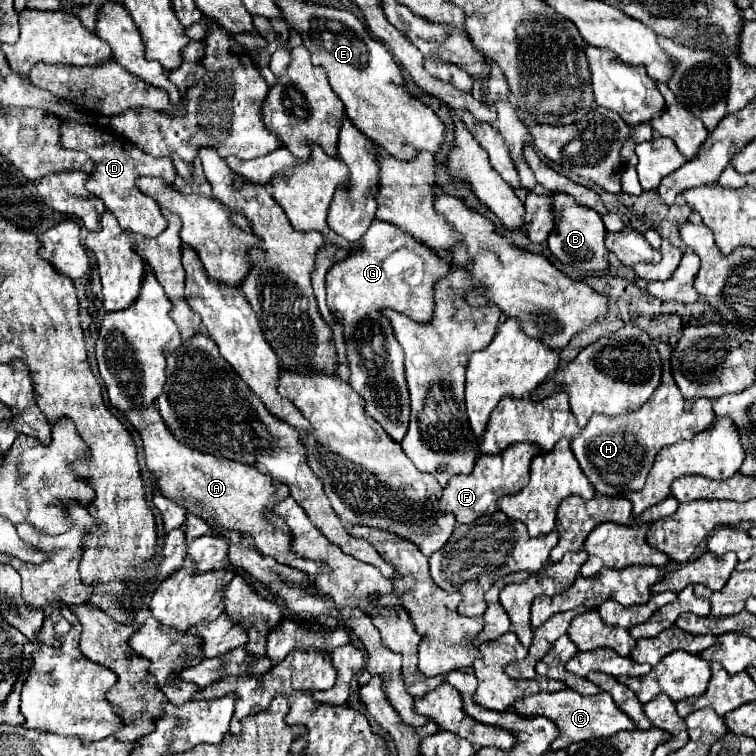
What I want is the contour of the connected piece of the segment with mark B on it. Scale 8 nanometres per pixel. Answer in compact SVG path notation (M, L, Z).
M564 193L554 195L554 213L556 213L556 229L548 237L548 249L552 251L552 255L562 263L568 263L580 271L608 269L610 251L604 247L606 227L602 223L602 217L594 209L576 203L572 197L566 197Z

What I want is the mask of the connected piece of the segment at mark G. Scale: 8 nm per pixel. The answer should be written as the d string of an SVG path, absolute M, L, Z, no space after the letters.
M374 219L370 229L362 235L360 245L354 253L350 253L346 259L334 263L330 271L326 273L326 293L328 293L328 305L334 315L338 315L338 321L344 325L346 333L346 349L348 349L348 371L350 379L348 383L360 393L360 397L366 403L366 413L376 419L384 431L394 439L402 441L410 417L410 393L406 389L404 379L404 353L398 341L394 341L394 333L390 329L390 323L386 317L382 317L380 309L390 307L398 313L404 313L406 317L414 321L430 321L432 317L432 303L434 303L434 283L448 275L450 265L442 255L438 255L428 245L416 241L412 235L404 233L400 227Z

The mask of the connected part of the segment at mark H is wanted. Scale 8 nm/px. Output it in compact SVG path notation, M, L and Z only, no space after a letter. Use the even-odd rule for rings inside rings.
M658 343L658 353L662 357L662 381L652 393L650 401L634 413L622 417L594 415L588 425L580 431L576 439L570 441L570 449L580 463L580 469L594 485L598 495L622 495L626 491L640 491L646 483L646 475L652 467L656 453L672 443L692 439L700 431L708 429L714 421L712 403L702 399L686 413L682 411L682 393L670 377L670 345Z

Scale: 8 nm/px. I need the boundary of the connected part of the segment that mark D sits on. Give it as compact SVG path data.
M62 121L60 133L62 133L60 145L64 145L66 149L84 151L92 159L94 169L90 173L90 179L86 181L86 189L92 195L96 195L98 199L102 199L106 209L110 209L116 215L122 229L138 233L142 237L158 237L158 233L162 233L166 229L166 219L162 217L158 203L152 197L144 195L134 185L134 179L146 177L146 175L154 175L160 179L174 179L176 169L174 169L174 163L170 157L162 157L162 159L150 157L150 155L142 153L140 149L134 149L128 141L114 137L112 133L106 133L98 127L74 123L74 121Z

